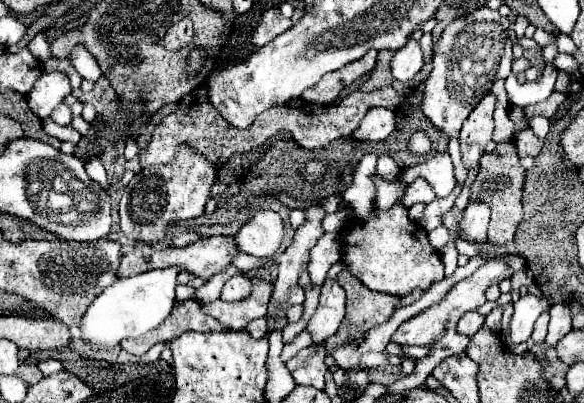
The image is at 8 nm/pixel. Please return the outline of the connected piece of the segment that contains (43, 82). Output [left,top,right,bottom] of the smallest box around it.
[27,72,71,120]

